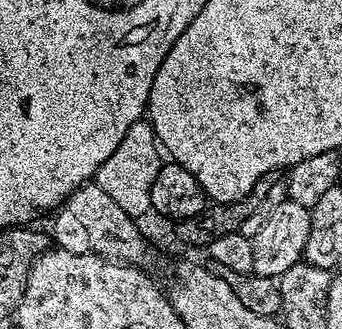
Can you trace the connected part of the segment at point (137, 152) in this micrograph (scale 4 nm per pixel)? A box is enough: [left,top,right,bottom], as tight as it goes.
[94,121,162,217]

